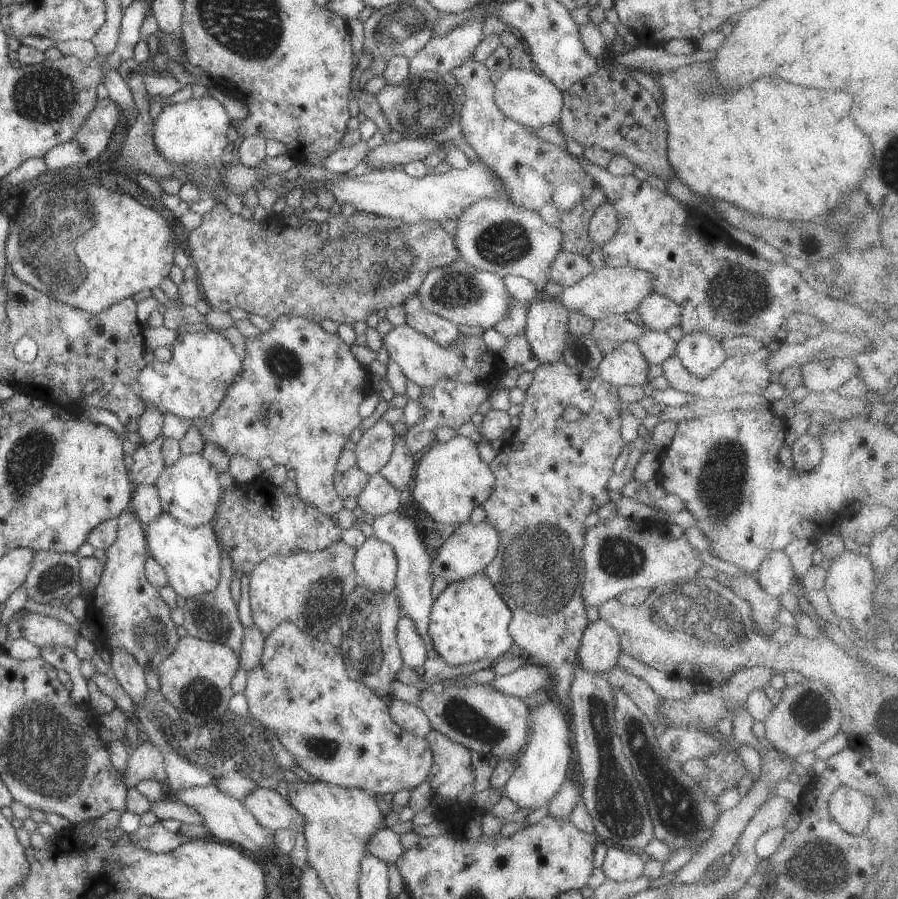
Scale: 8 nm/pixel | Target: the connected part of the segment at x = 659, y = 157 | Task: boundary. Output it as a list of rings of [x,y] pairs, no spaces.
[[[600,66],[593,75],[574,83],[563,92],[561,120],[558,124],[564,140],[567,138],[575,140],[582,147],[596,145],[611,152],[612,155],[622,155],[650,175],[656,174],[665,183],[675,176],[675,170],[668,160],[667,124],[660,105],[650,90],[640,86],[626,72],[617,69],[609,71]]]

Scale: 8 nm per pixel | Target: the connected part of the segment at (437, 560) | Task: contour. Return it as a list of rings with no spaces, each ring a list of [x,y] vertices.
[[[469,520],[460,524],[455,532],[443,542],[433,558],[430,572],[436,578],[445,578],[449,583],[461,581],[466,577],[484,573],[486,567],[496,558],[499,549],[498,529],[488,521],[475,524]]]

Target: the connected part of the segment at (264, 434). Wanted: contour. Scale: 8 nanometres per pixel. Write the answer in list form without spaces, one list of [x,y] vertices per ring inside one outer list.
[[[292,315],[279,316],[273,323],[271,328],[265,332],[261,332],[256,337],[248,337],[245,342],[246,346],[242,353],[242,366],[240,372],[235,376],[235,381],[227,390],[226,396],[220,403],[220,406],[203,420],[203,426],[200,432],[206,443],[213,442],[221,446],[231,457],[234,455],[242,455],[254,459],[255,461],[270,456],[276,464],[282,464],[287,469],[292,468],[298,474],[299,483],[297,485],[297,494],[308,504],[315,506],[319,511],[326,513],[328,516],[340,512],[344,508],[343,497],[334,486],[334,477],[337,473],[336,465],[340,455],[342,454],[344,444],[350,438],[351,432],[359,426],[361,417],[358,414],[358,406],[371,393],[370,372],[364,368],[350,351],[350,347],[338,336],[338,334],[328,334],[319,323],[313,323],[304,317],[295,317]]]

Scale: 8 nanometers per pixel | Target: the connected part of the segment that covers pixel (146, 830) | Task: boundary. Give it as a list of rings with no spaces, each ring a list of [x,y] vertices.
[[[160,820],[151,826],[140,825],[128,836],[136,846],[153,853],[173,851],[177,846],[188,840],[188,838],[180,833],[168,831]]]

